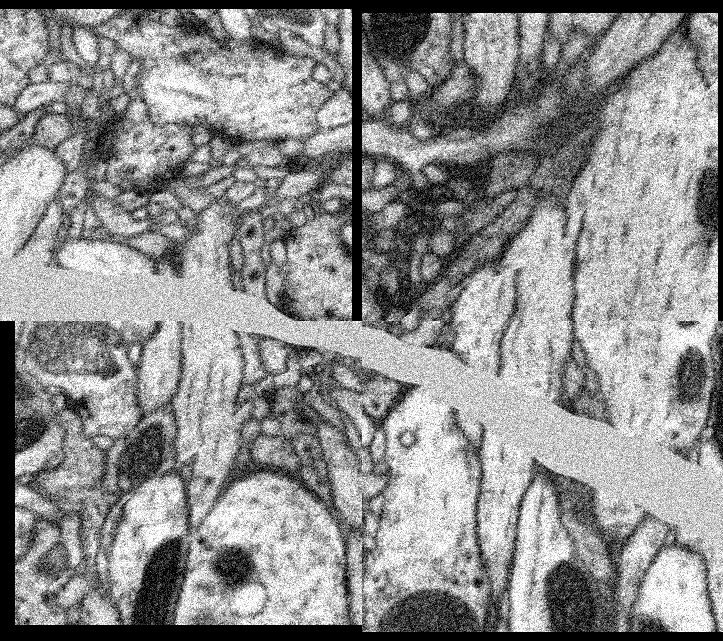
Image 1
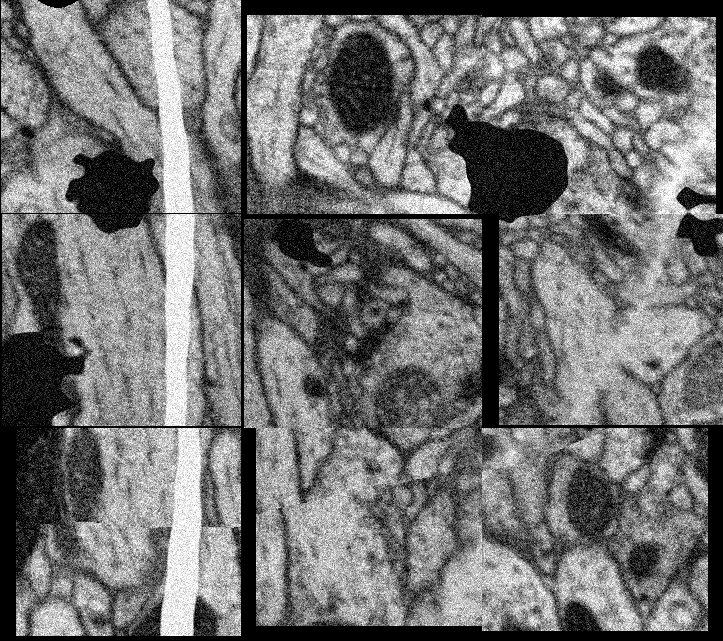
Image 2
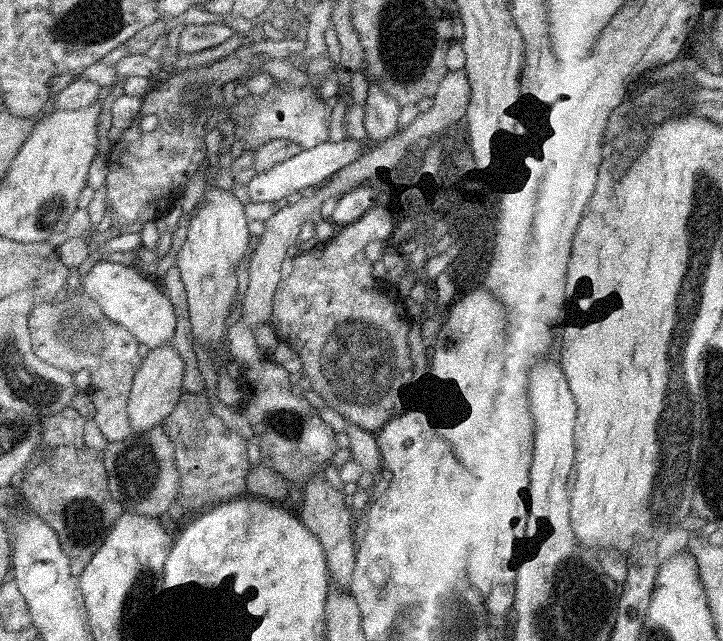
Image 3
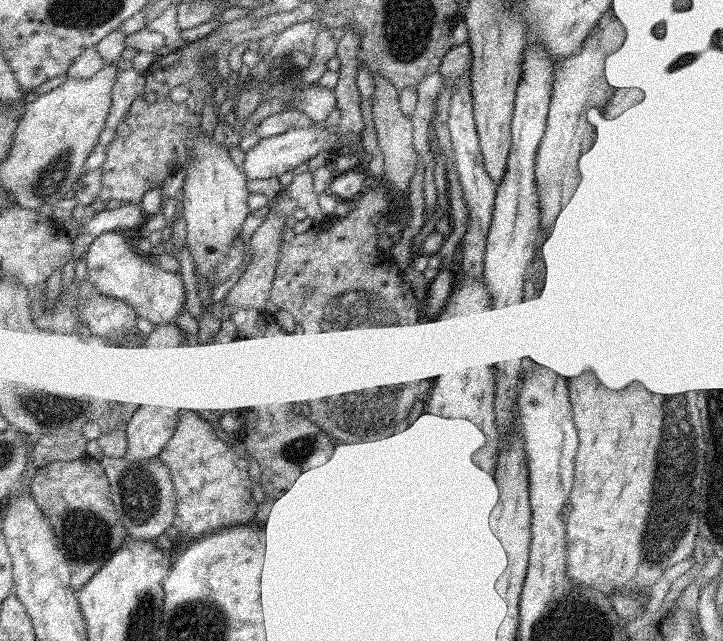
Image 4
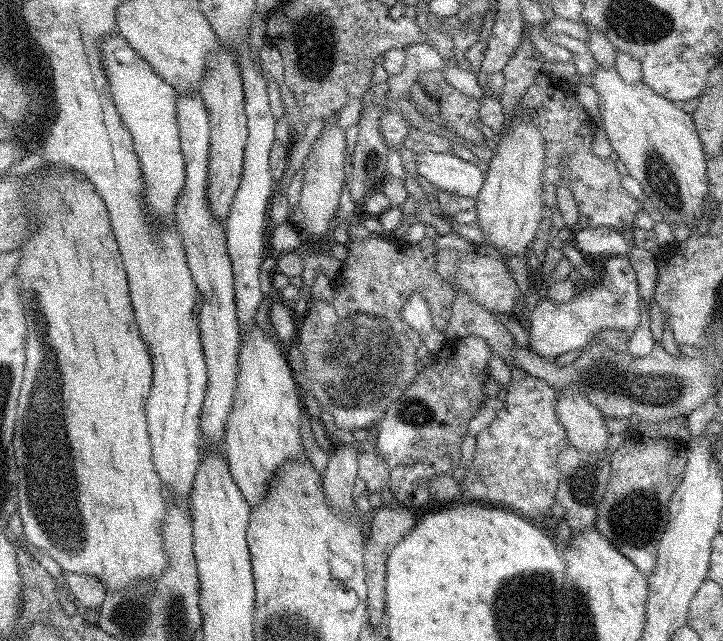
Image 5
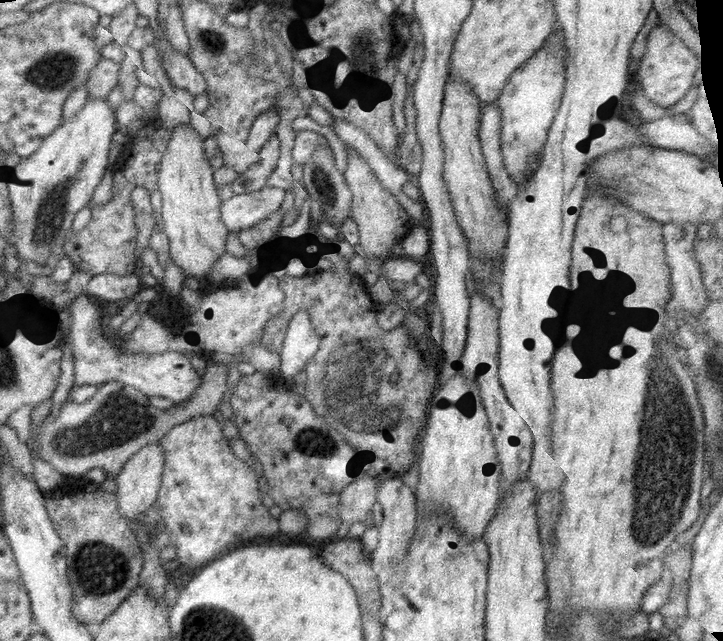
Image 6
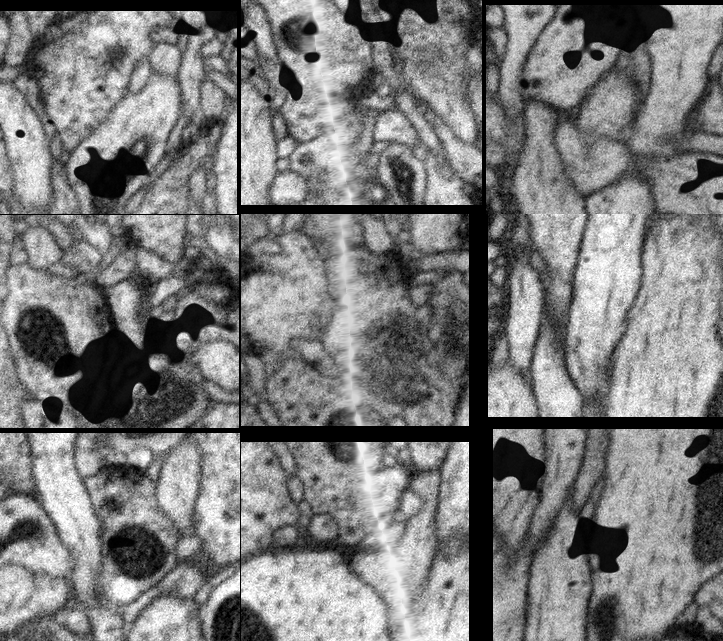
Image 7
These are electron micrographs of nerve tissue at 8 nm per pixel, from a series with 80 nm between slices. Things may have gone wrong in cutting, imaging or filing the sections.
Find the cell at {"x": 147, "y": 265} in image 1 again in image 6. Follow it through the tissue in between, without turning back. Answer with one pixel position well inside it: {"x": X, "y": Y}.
{"x": 98, "y": 358}

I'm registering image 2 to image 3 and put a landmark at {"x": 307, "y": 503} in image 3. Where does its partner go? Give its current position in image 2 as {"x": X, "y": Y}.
{"x": 453, "y": 531}

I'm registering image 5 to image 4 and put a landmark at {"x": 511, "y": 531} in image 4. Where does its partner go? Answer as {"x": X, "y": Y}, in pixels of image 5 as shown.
{"x": 212, "y": 512}

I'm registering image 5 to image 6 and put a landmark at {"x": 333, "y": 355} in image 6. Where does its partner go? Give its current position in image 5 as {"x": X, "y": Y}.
{"x": 385, "y": 328}

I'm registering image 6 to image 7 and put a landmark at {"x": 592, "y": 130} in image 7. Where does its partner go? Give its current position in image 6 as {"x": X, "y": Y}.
{"x": 513, "y": 126}

